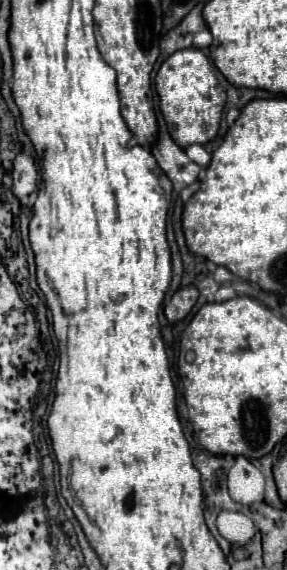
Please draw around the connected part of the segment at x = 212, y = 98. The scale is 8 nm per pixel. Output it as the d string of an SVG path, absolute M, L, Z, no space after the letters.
M190 47L168 56L156 74L156 92L160 112L180 148L206 144L218 134L222 110L226 105L226 90L218 85L212 64L202 50Z

